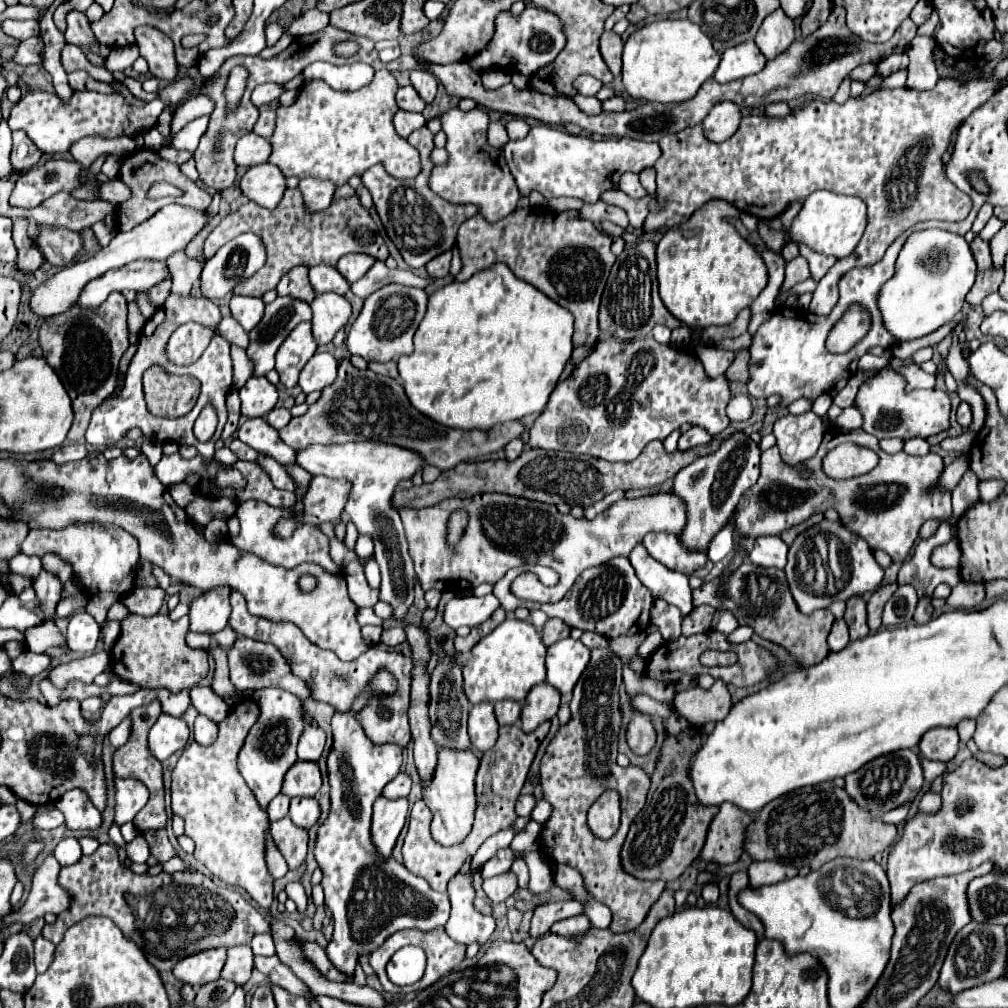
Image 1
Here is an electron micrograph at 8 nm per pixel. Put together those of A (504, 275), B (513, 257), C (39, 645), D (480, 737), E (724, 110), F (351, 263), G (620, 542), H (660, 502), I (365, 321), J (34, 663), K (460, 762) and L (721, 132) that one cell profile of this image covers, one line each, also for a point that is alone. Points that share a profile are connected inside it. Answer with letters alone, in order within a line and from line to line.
A
B
C
D
E L
F
G H
I
J
K

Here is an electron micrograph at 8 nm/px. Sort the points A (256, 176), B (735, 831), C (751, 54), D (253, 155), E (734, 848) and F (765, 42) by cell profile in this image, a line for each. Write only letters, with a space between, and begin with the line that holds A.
A
B E
C
D
F

